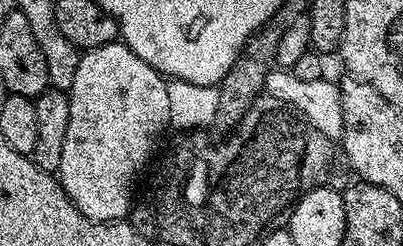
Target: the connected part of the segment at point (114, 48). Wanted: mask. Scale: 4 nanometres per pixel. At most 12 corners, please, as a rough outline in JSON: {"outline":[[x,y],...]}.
{"outline":[[125,43],[81,55],[59,182],[128,216],[170,126],[168,82]]}

